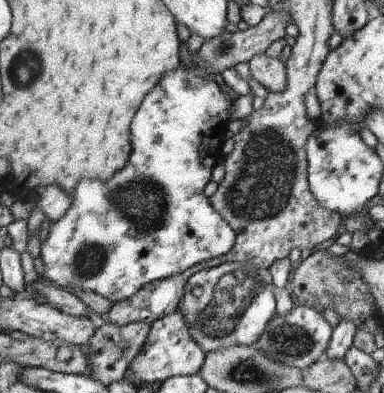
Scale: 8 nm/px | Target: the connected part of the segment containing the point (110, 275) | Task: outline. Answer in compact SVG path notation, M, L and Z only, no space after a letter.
M180 65L164 74L132 118L132 152L126 166L108 182L82 180L76 184L70 208L58 222L50 224L46 240L40 242L39 257L52 282L62 289L72 285L76 290L87 290L114 304L131 298L152 282L230 253L235 244L234 230L212 208L204 190L222 156L224 130L234 102L213 76L206 76L197 68Z

